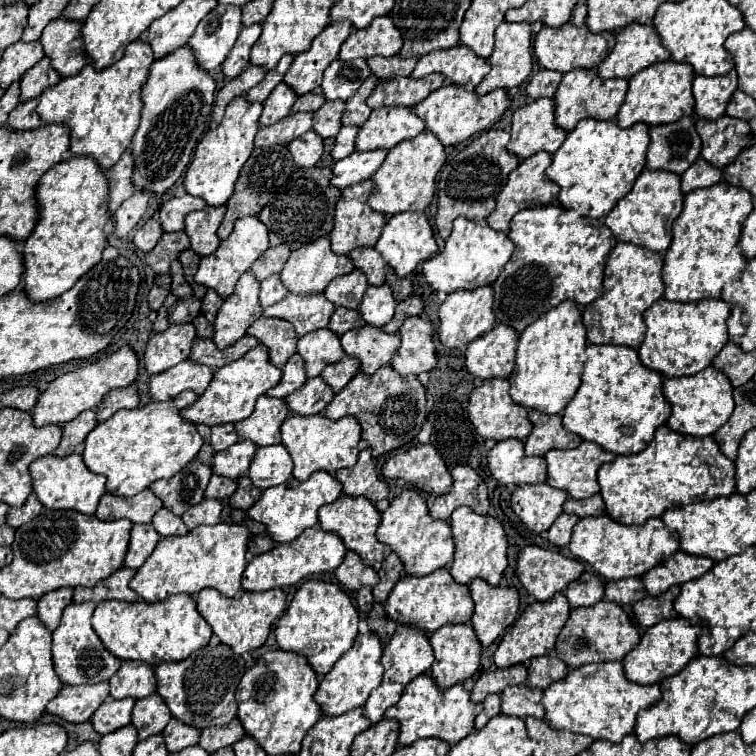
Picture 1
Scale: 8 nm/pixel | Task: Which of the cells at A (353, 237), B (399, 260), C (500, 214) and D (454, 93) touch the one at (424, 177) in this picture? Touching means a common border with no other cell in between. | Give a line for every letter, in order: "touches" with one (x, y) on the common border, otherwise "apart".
A: touches (369, 204)
B: touches (406, 211)
C: apart
D: touches (435, 136)

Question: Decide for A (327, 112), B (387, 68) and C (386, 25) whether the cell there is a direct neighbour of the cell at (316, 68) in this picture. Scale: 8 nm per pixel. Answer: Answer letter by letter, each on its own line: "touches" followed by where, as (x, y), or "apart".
A: apart
B: apart
C: touches (343, 43)

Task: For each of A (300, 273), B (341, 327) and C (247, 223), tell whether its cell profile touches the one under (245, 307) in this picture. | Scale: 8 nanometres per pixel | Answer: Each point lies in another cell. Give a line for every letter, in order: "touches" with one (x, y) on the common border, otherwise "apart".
A: apart
B: apart
C: touches (235, 285)

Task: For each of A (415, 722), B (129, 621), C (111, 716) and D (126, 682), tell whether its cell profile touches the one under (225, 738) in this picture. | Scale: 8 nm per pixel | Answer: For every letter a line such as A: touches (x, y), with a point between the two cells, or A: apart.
A: apart
B: apart
C: apart
D: apart

